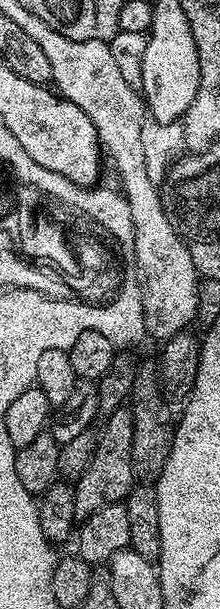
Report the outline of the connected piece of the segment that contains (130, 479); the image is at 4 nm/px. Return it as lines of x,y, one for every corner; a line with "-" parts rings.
123,408
105,415
106,422
98,434
98,443
94,458
84,468
84,472
76,480
74,499
79,519
86,519
92,512
109,502
121,502
130,495
136,485
136,475
132,464
132,412

